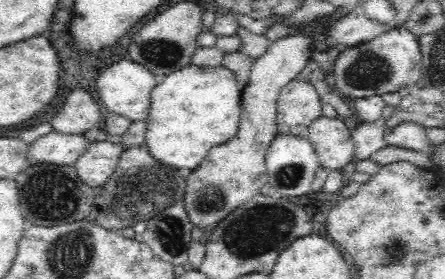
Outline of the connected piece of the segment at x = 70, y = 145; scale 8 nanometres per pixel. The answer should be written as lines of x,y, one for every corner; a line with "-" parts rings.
49,132
29,146
30,162
74,165
92,147
86,133
62,134

